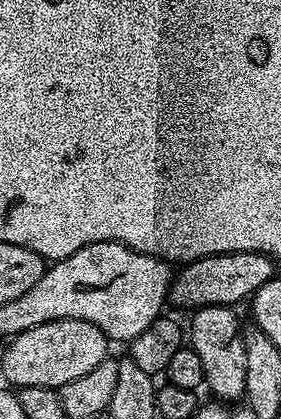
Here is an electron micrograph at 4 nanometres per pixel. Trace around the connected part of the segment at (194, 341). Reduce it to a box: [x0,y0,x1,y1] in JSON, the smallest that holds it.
[189,307,247,400]

